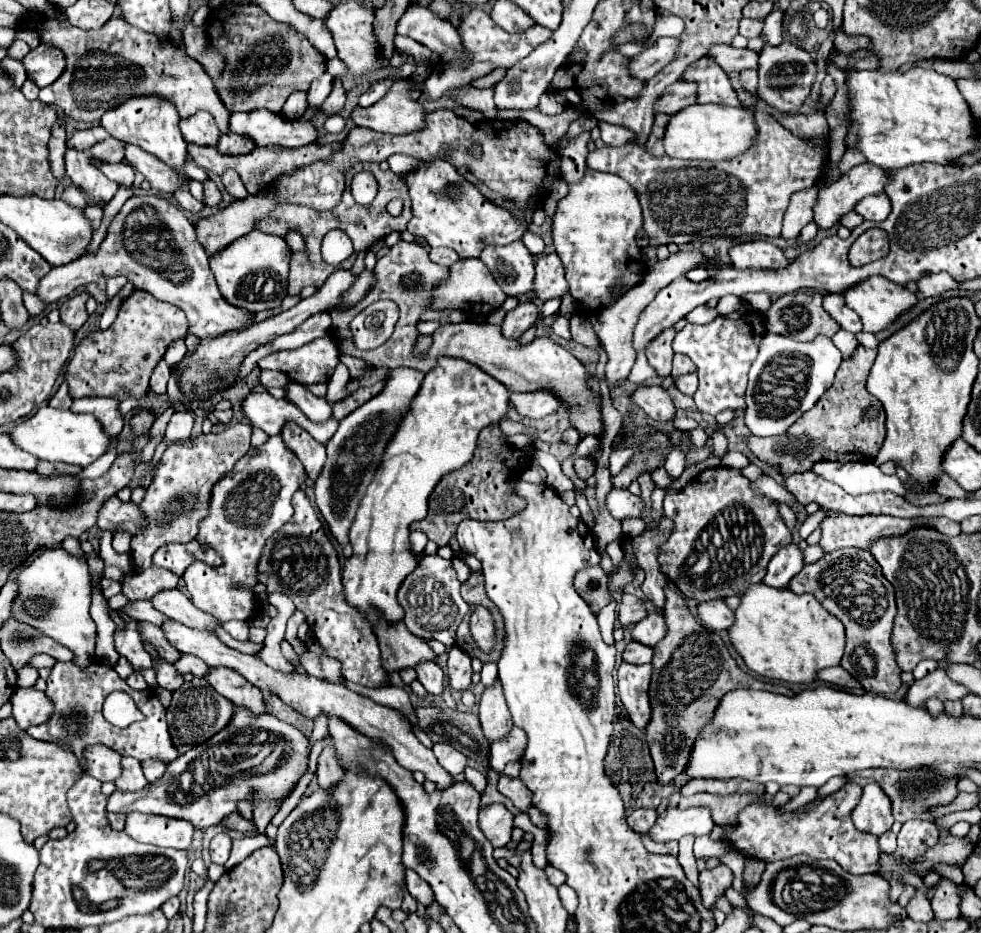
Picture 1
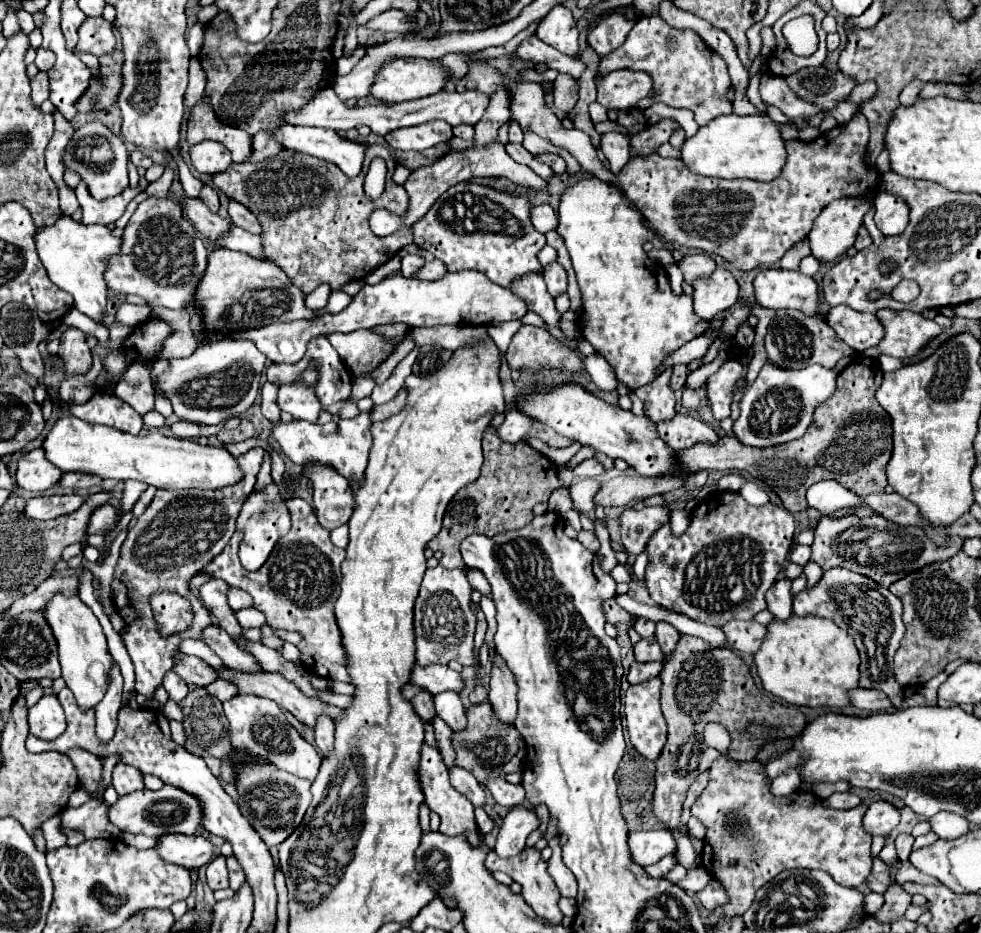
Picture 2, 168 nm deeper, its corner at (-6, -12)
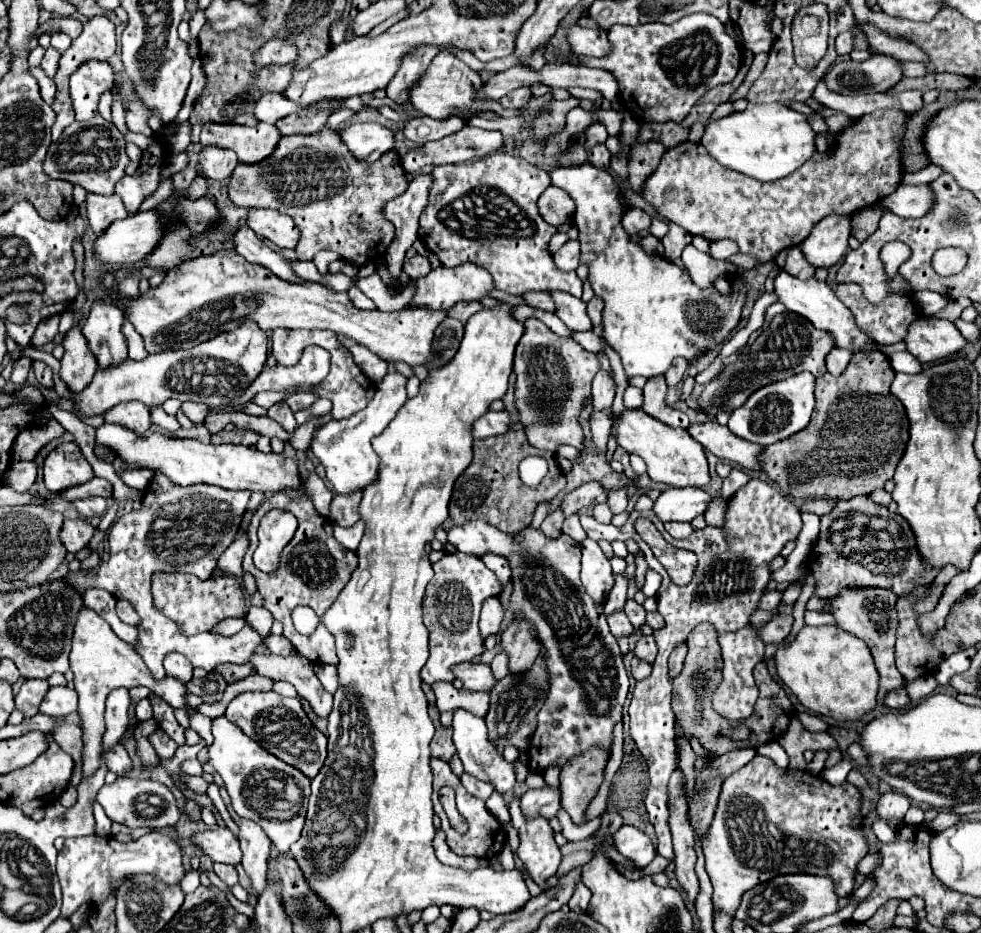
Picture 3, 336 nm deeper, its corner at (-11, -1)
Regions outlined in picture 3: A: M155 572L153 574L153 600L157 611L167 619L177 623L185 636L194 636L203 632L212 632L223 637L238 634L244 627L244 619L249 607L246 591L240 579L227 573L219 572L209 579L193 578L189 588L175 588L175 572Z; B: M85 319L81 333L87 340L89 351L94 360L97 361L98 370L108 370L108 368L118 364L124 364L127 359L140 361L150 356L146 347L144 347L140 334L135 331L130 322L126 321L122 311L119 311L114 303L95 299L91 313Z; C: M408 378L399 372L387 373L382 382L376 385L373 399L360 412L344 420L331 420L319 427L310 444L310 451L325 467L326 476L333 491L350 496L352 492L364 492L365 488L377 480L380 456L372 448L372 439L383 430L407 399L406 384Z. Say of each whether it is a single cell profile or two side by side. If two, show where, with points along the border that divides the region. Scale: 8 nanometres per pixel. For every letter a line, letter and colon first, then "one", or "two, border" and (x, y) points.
A: two, border (243, 619), (241, 617), (226, 617), (218, 621), (209, 630)
B: two, border (126, 321), (121, 330), (125, 337), (128, 358)
C: one

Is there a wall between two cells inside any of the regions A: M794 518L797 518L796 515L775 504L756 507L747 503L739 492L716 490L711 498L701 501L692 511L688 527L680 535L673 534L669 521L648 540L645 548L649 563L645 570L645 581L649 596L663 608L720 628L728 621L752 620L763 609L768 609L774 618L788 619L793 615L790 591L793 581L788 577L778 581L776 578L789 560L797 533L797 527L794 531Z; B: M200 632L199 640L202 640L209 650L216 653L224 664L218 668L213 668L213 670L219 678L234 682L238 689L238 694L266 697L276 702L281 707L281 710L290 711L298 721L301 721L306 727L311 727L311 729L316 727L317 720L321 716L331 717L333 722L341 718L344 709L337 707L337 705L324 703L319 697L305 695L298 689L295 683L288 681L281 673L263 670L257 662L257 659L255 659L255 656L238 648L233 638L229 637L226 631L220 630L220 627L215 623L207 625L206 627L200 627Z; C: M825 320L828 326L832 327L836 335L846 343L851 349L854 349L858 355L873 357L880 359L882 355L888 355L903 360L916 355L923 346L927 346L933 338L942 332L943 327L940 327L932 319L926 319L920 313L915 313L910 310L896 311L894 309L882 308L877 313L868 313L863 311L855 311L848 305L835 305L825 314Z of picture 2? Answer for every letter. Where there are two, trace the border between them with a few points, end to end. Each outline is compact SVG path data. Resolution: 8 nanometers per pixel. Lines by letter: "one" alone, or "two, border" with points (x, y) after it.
A: two, border (775, 580), (764, 594), (767, 608)
B: two, border (224, 665), (245, 671), (258, 671), (262, 669)
C: two, border (875, 313), (883, 329), (882, 337), (875, 345), (868, 347), (859, 354)

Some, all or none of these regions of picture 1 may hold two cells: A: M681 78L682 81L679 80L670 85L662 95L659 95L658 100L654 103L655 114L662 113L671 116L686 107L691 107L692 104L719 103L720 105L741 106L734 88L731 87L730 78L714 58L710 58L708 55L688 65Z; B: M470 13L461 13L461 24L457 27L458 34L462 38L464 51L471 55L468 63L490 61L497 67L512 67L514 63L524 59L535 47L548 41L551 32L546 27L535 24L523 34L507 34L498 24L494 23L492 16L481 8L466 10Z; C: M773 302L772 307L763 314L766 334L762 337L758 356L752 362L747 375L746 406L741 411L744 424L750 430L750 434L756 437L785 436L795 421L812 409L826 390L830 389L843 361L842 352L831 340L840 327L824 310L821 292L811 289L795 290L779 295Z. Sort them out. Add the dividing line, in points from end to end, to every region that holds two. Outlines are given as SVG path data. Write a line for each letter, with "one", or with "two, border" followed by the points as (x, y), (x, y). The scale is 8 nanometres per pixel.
A: two, border (682, 80), (691, 81), (696, 87), (695, 103)
B: one
C: two, border (766, 334), (784, 334), (799, 341), (811, 340), (818, 334), (822, 334), (830, 339)

